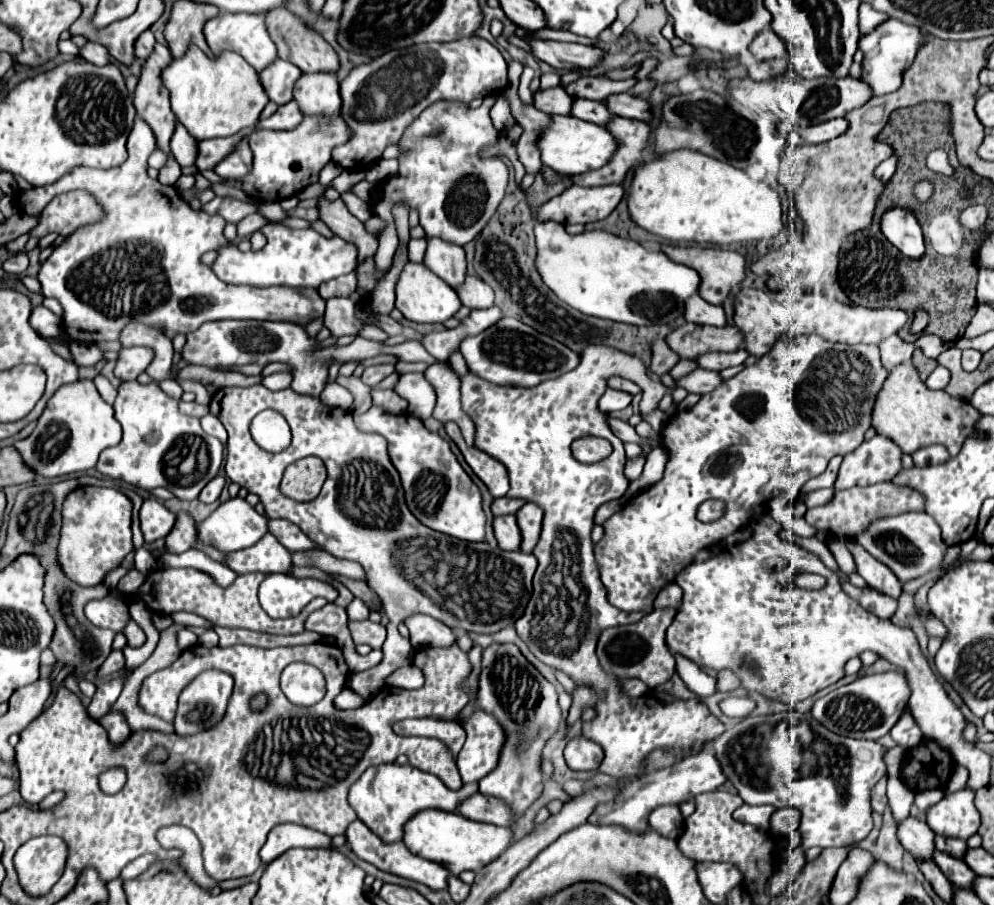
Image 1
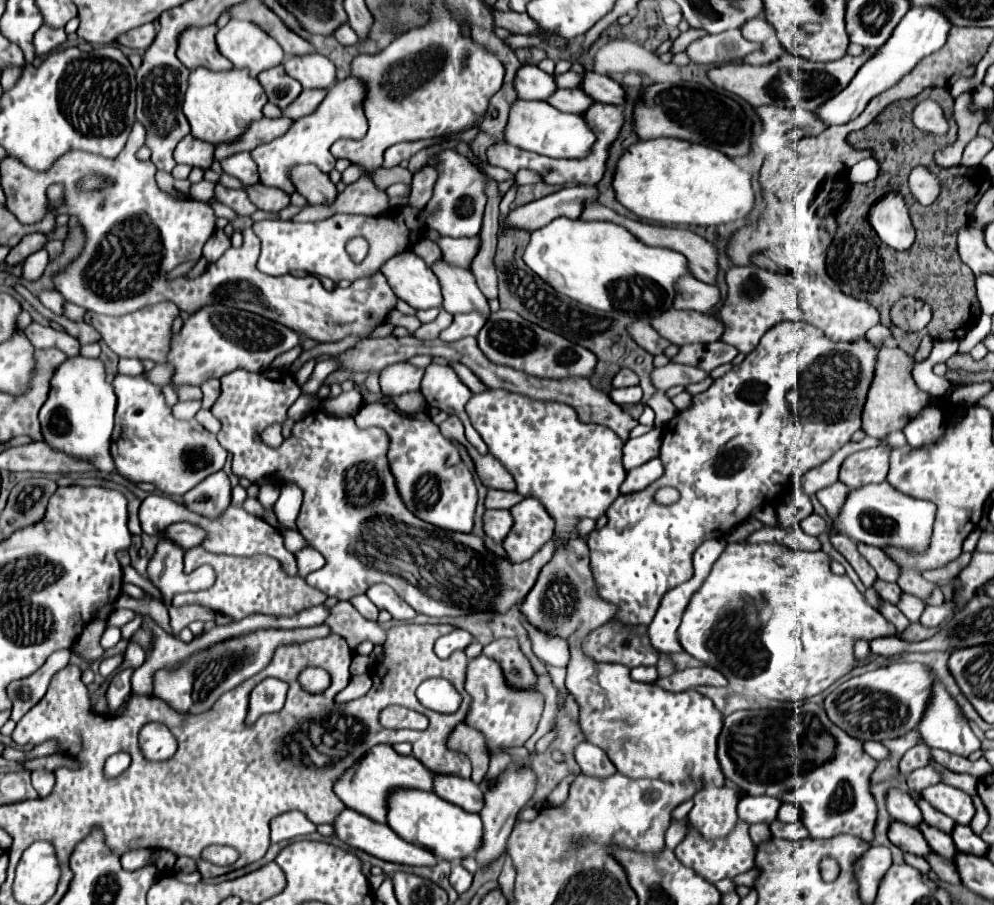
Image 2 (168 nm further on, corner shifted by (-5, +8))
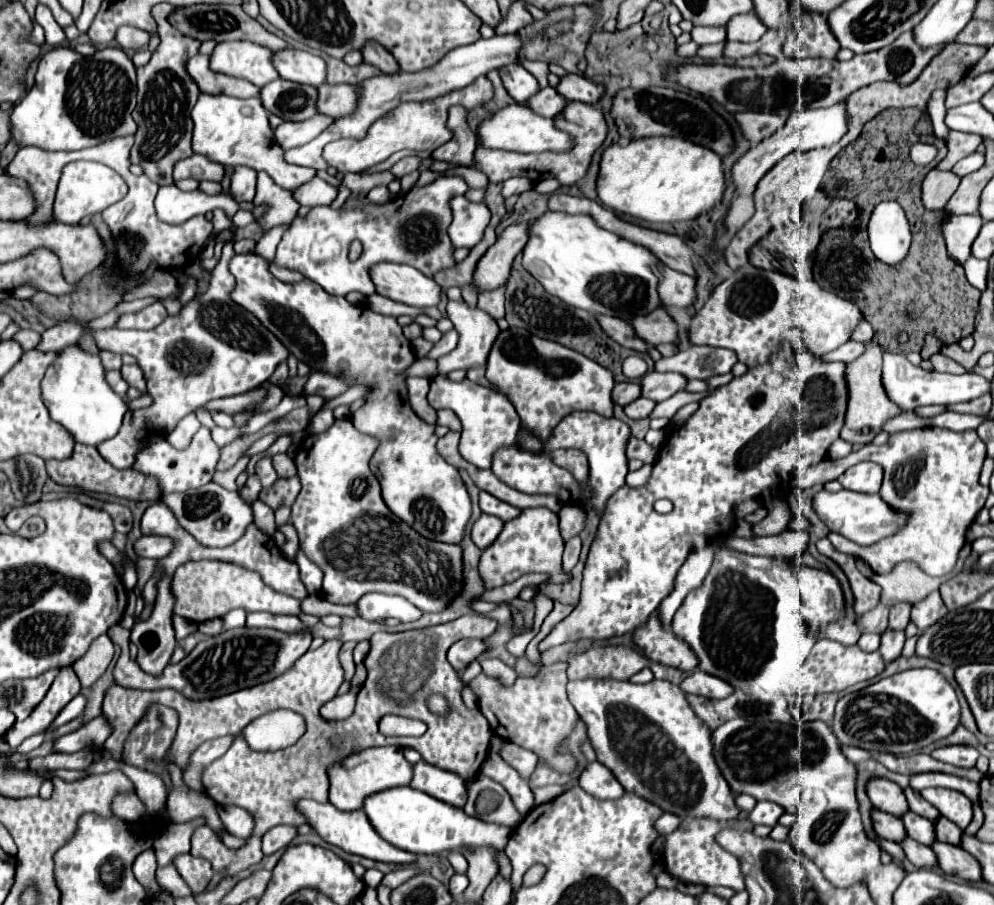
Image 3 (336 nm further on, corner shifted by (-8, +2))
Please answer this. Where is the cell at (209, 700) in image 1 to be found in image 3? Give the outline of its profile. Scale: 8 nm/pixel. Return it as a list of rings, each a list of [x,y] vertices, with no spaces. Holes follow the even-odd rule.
[[[115,625],[107,633],[113,643],[121,647],[121,657],[115,663],[113,679],[117,685],[127,689],[165,689],[171,687],[179,693],[183,693],[189,699],[211,699],[219,695],[227,695],[245,687],[255,687],[259,683],[271,681],[277,675],[283,675],[293,667],[293,663],[309,649],[313,635],[309,629],[305,631],[293,631],[283,633],[277,629],[229,629],[219,633],[217,637],[207,637],[201,641],[185,659],[181,659],[177,665],[167,665],[161,677],[151,677],[143,673],[135,661],[131,661],[127,653],[129,643],[129,631],[121,625]]]

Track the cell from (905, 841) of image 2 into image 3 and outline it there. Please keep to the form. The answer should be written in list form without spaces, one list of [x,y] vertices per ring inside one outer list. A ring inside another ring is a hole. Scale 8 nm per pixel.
[[[873,809],[873,829],[875,829],[875,833],[879,837],[889,839],[889,841],[895,841],[895,843],[907,837],[901,819],[897,819],[895,815],[877,811],[877,809]]]

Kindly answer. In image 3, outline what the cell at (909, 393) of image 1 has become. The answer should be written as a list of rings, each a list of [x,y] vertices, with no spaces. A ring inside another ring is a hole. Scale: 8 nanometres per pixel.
[[[867,341],[867,349],[861,357],[847,363],[845,383],[849,383],[849,409],[845,411],[845,427],[841,427],[841,439],[853,445],[867,445],[881,431],[883,423],[899,415],[899,407],[891,403],[881,385],[881,347],[877,341]]]

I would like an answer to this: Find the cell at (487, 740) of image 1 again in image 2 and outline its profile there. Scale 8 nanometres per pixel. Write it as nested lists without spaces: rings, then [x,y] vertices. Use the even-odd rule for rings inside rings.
[[[478,655],[476,659],[468,661],[464,689],[472,697],[470,711],[466,715],[466,725],[478,729],[484,735],[490,755],[504,753],[508,747],[522,747],[536,731],[544,707],[542,695],[538,691],[534,693],[534,691],[510,689],[504,681],[500,665],[496,661],[490,661],[486,655]]]

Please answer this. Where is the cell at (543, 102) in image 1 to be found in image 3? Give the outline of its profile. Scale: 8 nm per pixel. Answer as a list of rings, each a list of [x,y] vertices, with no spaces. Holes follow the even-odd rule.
[[[513,63],[509,67],[501,67],[499,75],[501,75],[501,81],[503,81],[507,93],[517,103],[525,103],[539,89],[535,77],[529,71],[525,71],[521,65],[517,65],[517,63]]]

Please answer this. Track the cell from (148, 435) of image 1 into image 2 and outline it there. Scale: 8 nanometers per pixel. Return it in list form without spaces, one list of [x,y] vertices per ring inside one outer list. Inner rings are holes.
[[[144,373],[136,377],[116,375],[112,387],[118,405],[110,455],[122,477],[134,483],[154,483],[166,495],[184,495],[224,467],[228,453],[216,435],[206,431],[196,419],[184,421],[174,417],[164,401],[162,387],[148,381]]]

